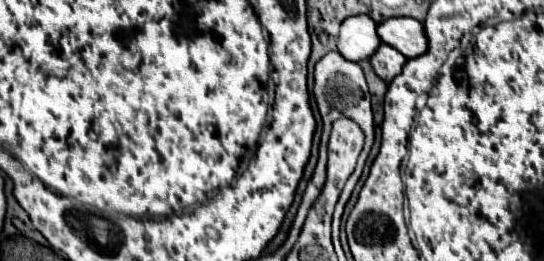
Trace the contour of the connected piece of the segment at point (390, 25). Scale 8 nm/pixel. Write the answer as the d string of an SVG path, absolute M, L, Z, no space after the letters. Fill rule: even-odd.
M389 18L377 26L383 44L393 46L405 58L417 58L427 50L427 36L421 22L413 18Z

